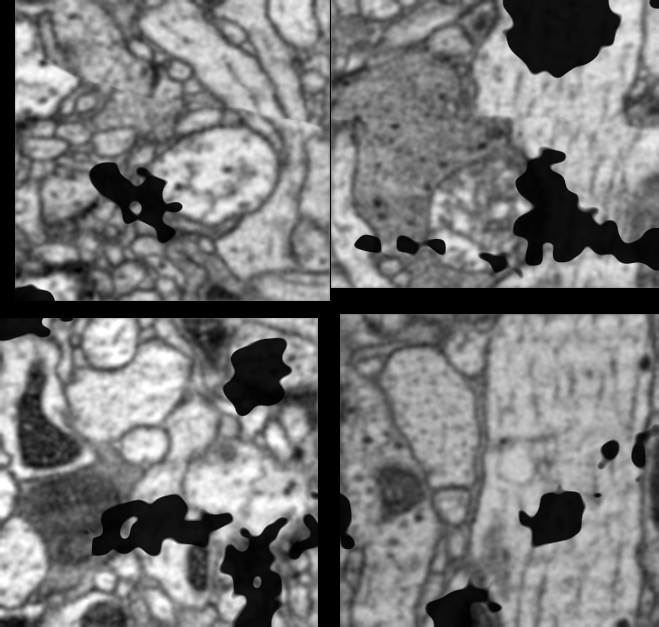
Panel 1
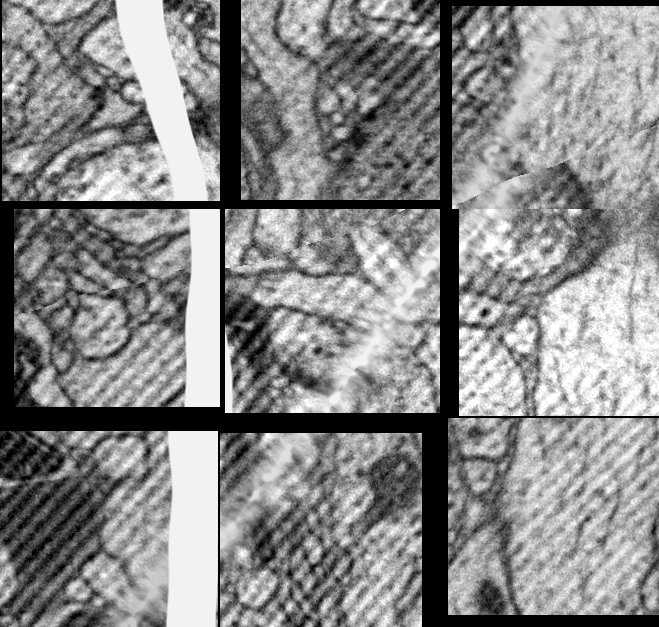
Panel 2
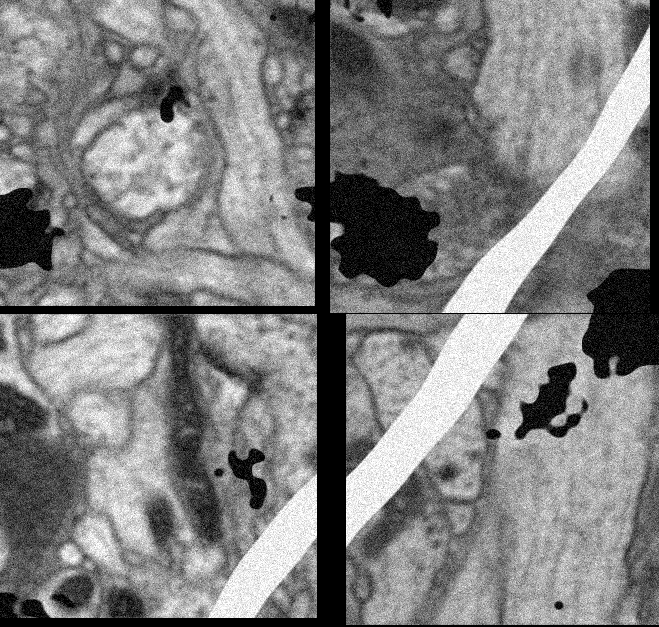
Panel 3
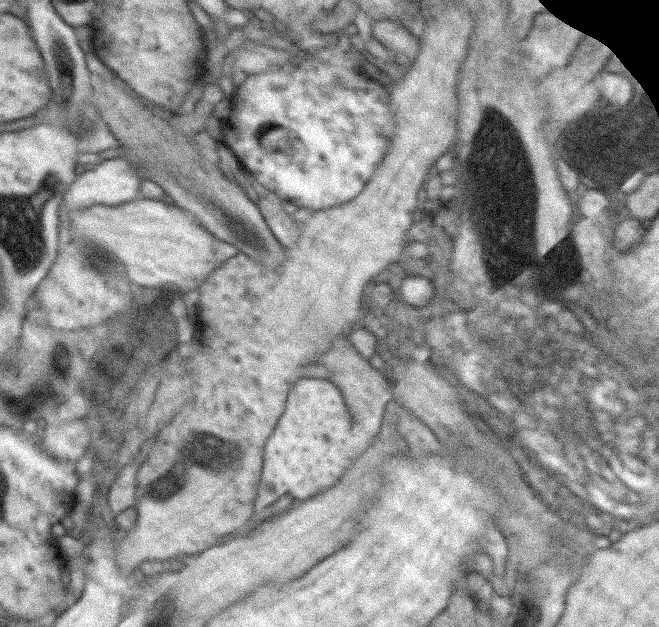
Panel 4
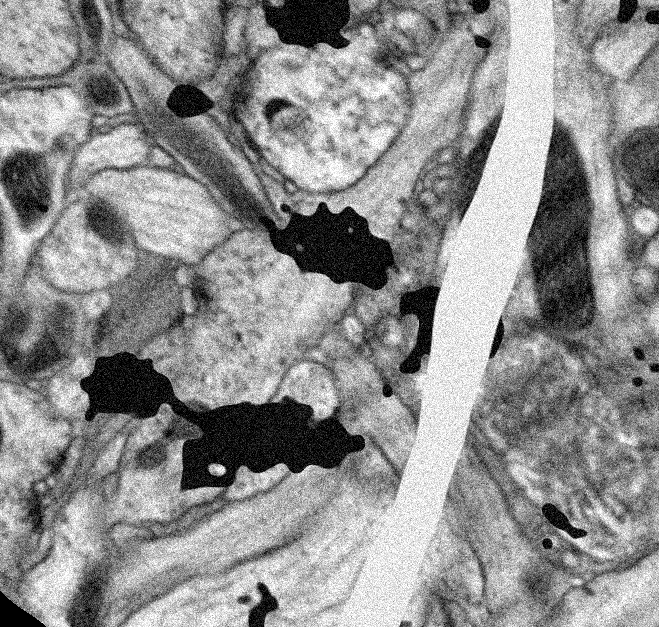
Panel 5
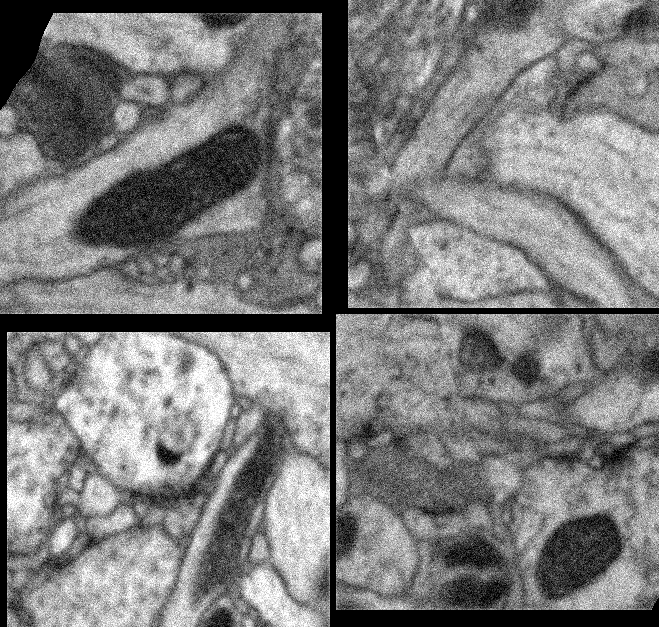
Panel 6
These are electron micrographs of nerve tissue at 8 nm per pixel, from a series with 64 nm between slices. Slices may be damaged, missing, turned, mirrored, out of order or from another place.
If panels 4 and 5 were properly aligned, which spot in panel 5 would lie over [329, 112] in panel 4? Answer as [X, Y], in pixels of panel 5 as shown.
[341, 96]

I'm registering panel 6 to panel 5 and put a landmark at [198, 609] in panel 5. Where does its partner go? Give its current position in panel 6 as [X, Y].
[658, 260]

